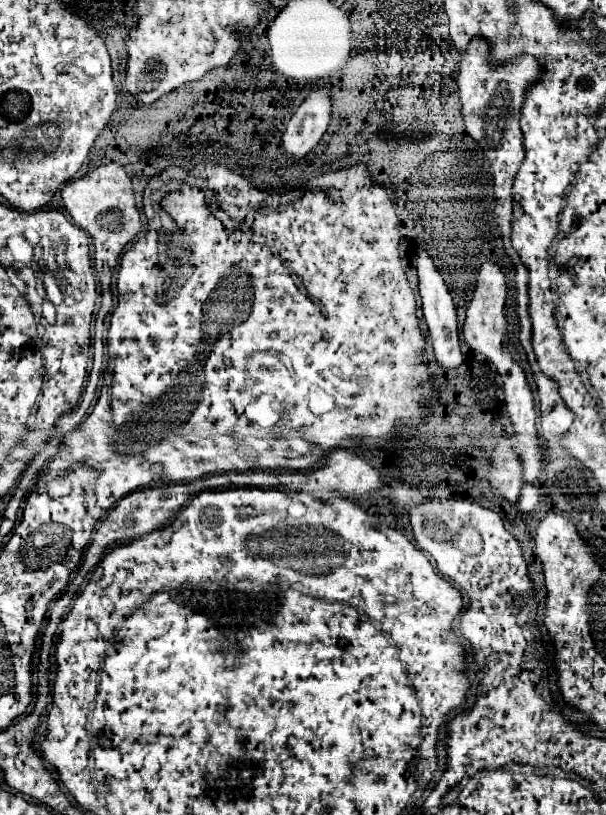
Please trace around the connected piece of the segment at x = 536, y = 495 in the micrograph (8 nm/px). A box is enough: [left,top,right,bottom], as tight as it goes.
[517,484,541,512]

